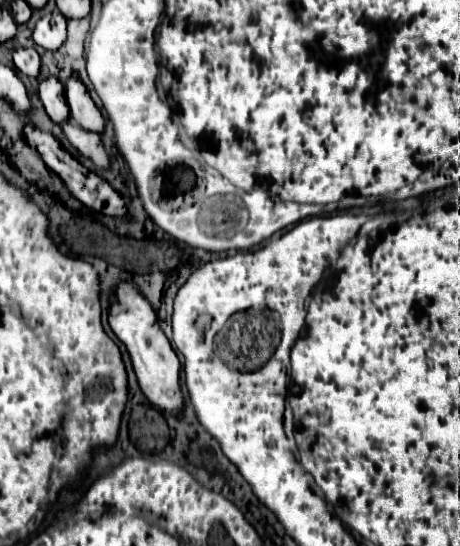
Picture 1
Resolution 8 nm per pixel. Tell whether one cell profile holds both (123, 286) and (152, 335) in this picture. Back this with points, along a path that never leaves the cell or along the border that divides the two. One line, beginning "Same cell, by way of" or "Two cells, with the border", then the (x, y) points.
Same cell, by way of (135, 311)

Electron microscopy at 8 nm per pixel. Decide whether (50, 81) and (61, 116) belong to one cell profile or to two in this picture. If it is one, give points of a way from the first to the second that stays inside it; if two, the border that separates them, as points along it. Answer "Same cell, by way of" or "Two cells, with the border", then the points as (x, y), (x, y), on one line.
Same cell, by way of (59, 113)

